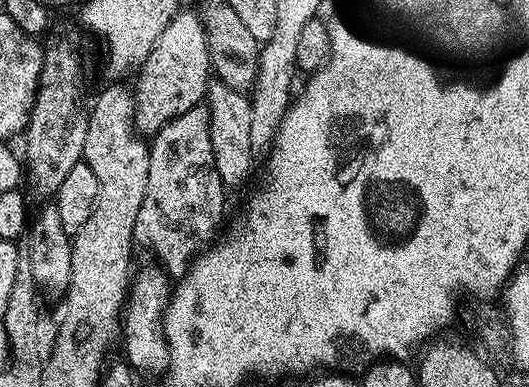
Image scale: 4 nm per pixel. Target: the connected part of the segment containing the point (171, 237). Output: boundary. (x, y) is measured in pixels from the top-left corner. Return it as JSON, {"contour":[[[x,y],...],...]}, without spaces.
{"contour":[[[204,106],[192,107],[187,113],[168,119],[149,143],[147,193],[143,193],[143,205],[139,205],[139,217],[135,217],[133,238],[138,248],[146,247],[153,251],[154,257],[162,263],[160,266],[173,277],[184,275],[189,264],[214,242],[218,234],[217,226],[225,215],[227,187],[221,182],[212,157],[208,119],[209,114]]]}

